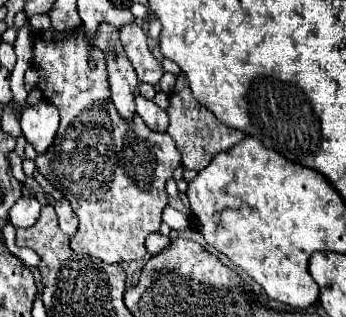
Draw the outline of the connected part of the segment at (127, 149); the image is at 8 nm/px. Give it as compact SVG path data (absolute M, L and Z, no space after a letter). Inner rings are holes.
M78 27L78 29L72 29L72 31L44 31L44 33L36 33L34 35L34 67L38 69L38 75L40 75L40 81L38 81L38 89L42 91L44 99L50 103L56 103L56 107L60 109L60 129L58 129L58 135L56 135L56 141L54 145L44 153L44 155L38 155L36 157L36 169L56 187L64 193L64 197L70 201L74 213L78 215L80 219L80 227L76 231L74 237L70 237L70 249L74 249L76 253L80 255L90 255L90 257L98 257L100 261L104 263L124 263L124 261L136 261L136 259L142 259L146 255L146 237L150 233L156 233L160 223L162 223L162 209L166 207L168 203L168 195L166 195L166 181L172 177L174 169L180 165L180 151L176 149L176 143L174 139L168 135L168 133L156 133L156 131L150 131L146 127L146 123L136 115L132 121L124 121L120 119L114 103L110 101L110 85L108 85L108 71L106 71L106 59L104 59L104 53L100 49L88 49L86 41L84 41L84 27ZM88 57L94 57L96 61L96 67L90 69L88 67Z

